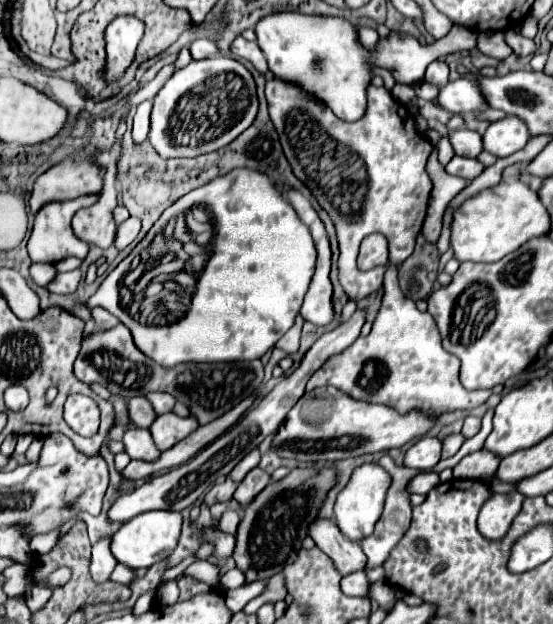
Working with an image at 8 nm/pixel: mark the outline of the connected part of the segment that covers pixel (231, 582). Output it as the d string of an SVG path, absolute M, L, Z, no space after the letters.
M238 568L228 570L228 572L224 572L224 574L222 574L220 584L222 584L226 590L240 588L240 586L244 586L244 584L246 584L246 580L244 580L244 572L242 572L242 570L238 570Z

